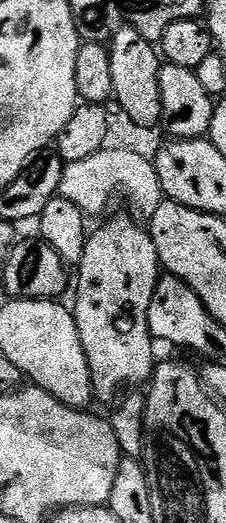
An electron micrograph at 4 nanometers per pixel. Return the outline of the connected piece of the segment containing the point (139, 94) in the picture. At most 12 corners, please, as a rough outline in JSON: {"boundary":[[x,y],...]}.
{"boundary":[[138,29],[110,42],[114,103],[135,124],[162,120],[161,56]]}

